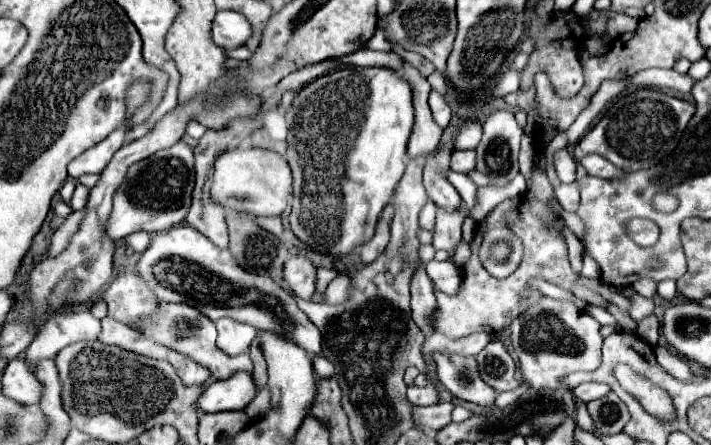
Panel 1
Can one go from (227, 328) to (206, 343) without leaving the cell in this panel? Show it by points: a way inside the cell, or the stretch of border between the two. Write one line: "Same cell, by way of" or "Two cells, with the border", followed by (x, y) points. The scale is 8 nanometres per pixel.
Two cells, with the border (215, 321), (217, 345), (224, 354), (234, 357), (243, 353), (249, 353)

